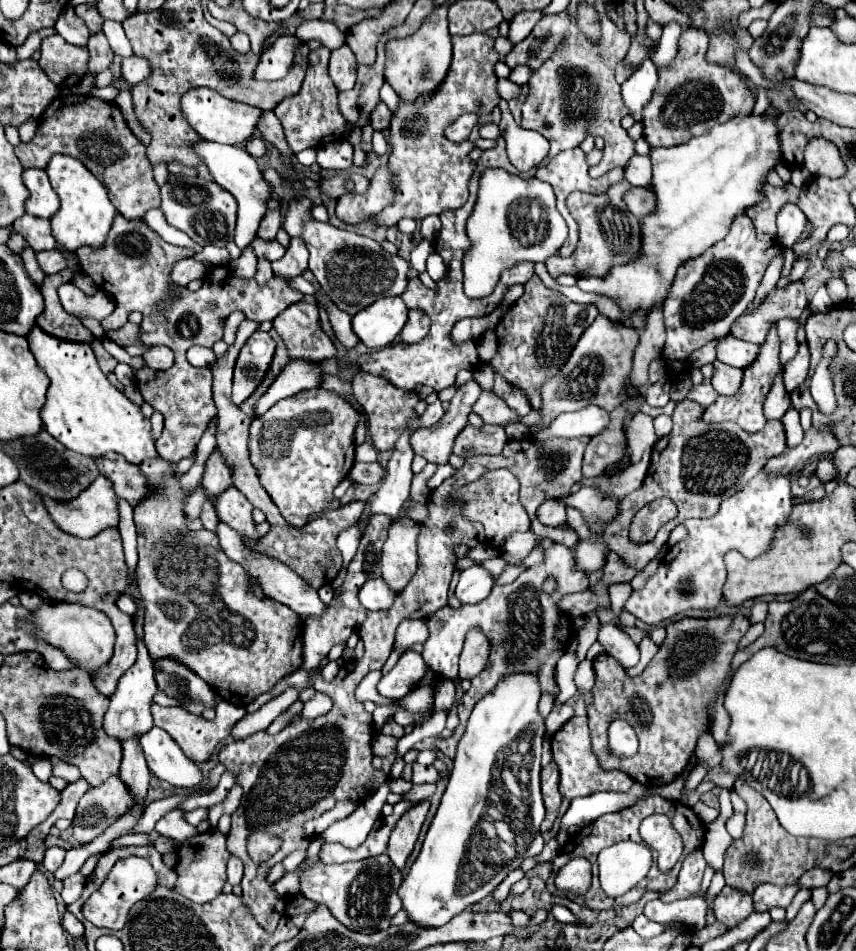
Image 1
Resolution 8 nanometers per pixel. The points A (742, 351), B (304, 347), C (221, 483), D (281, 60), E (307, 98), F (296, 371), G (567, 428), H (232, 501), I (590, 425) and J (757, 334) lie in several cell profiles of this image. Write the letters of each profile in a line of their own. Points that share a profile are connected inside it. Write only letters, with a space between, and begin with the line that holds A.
A
B
C
D
E
F
G I
H
J

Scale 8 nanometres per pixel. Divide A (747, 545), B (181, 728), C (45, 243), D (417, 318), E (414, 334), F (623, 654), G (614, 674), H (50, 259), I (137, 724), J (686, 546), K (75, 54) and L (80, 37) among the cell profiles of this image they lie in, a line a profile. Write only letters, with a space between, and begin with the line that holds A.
A J
B
C
D E
F
G
H
I
K
L

